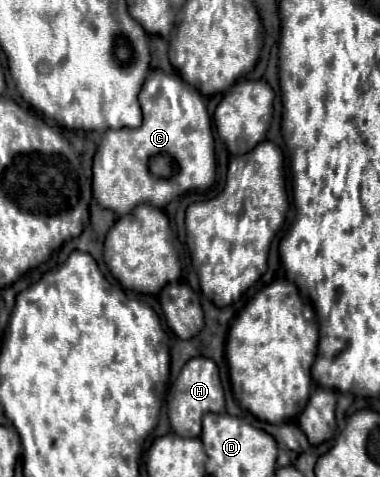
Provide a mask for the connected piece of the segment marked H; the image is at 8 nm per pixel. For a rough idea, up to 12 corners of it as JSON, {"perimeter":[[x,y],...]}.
{"perimeter":[[210,358],[186,362],[168,394],[178,436],[200,436],[204,412],[224,412]]}

